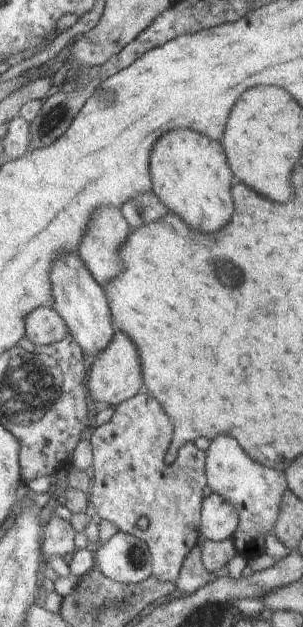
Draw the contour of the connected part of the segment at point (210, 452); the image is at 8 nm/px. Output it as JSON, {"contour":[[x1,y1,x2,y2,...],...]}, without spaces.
{"contour":[[224,435,210,443,206,451,205,470,207,485,212,493,232,504,238,514,239,524,230,538,237,553,248,559,264,554,266,535,273,531,282,496,287,490,285,472,264,467,250,459,232,437]]}

